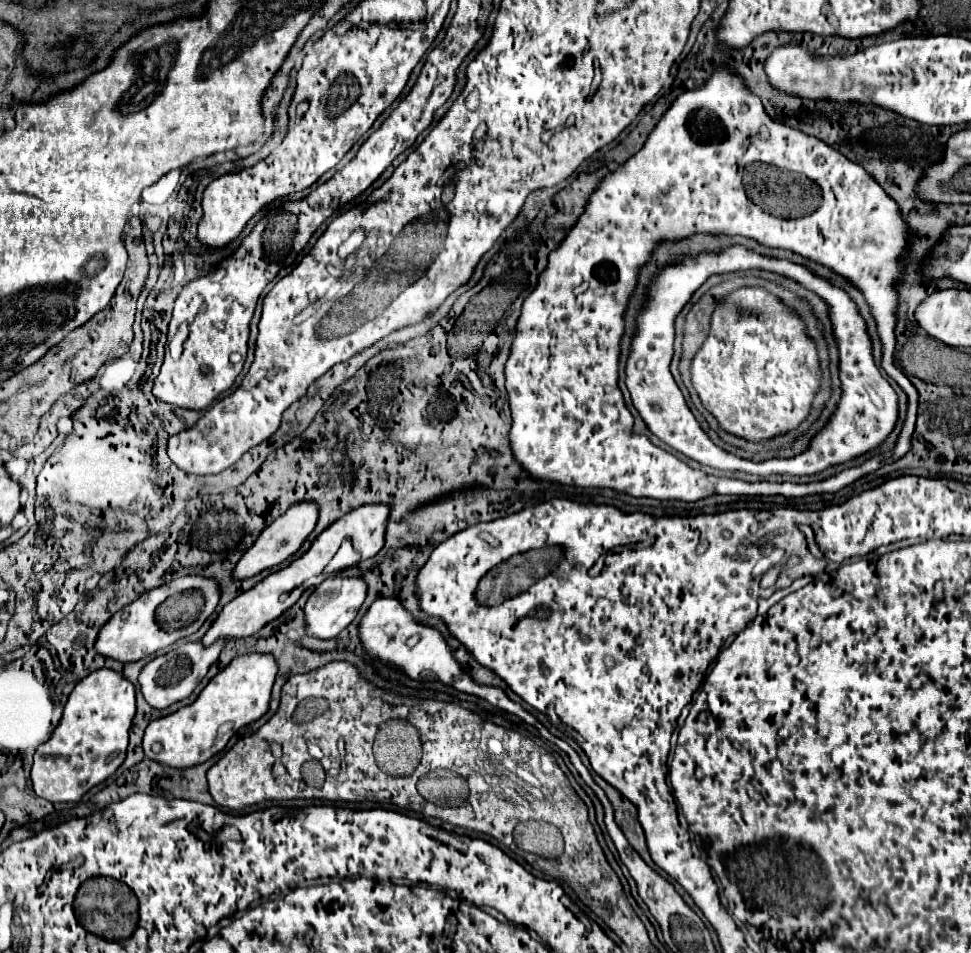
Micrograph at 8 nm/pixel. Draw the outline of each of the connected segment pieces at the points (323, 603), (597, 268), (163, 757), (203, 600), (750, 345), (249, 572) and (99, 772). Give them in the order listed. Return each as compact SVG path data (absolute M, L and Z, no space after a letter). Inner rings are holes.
M329 578L319 584L305 604L305 632L313 638L331 640L353 622L365 600L365 582L357 578Z
M717 66L713 70L713 74L709 76L709 80L699 88L699 90L689 90L681 96L677 96L673 100L673 104L669 106L669 110L663 114L663 118L659 120L659 124L653 128L653 132L649 134L647 142L643 144L643 148L631 156L625 164L617 166L617 170L613 170L611 174L607 174L599 186L595 188L595 192L591 192L587 196L585 202L585 210L583 214L577 218L575 226L565 234L565 238L561 240L561 244L557 244L557 248L549 254L549 264L547 268L541 272L535 288L529 292L529 296L525 298L523 306L521 306L521 316L517 320L517 328L515 328L515 336L513 336L513 344L511 344L511 354L509 360L505 364L505 380L507 380L507 394L509 394L509 408L511 408L511 430L509 430L509 446L511 446L511 454L513 460L521 466L521 470L525 470L533 480L545 480L545 482L557 482L557 484L571 484L571 486L579 486L579 488L613 488L617 492L635 496L635 498L655 498L655 500L681 500L681 502L697 502L703 500L707 496L713 494L727 494L727 496L785 496L785 498L801 498L801 496L815 496L815 494L827 494L827 492L839 492L841 488L853 484L855 480L875 472L885 464L891 464L899 458L903 458L909 450L911 450L911 436L915 432L915 420L917 420L917 406L919 406L919 392L913 386L913 382L907 378L905 372L901 372L901 368L895 362L895 354L897 354L897 340L895 340L895 328L897 328L897 310L899 310L899 278L903 276L905 268L907 268L907 258L911 256L911 246L913 240L917 238L917 232L911 230L911 226L907 224L907 220L903 218L903 210L899 208L899 204L873 180L873 176L869 176L859 164L847 160L843 154L839 154L837 150L833 150L831 146L827 146L825 142L817 140L817 138L809 138L807 134L789 128L787 124L771 124L771 118L767 116L767 112L763 110L763 104L759 100L757 94L753 94L749 90L749 86L745 84L745 78L737 72L733 72L727 66ZM755 162L767 164L771 168L777 170L777 178L771 176L769 172L761 172L759 166L755 166ZM697 232L707 232L707 234L741 234L747 238L755 238L761 244L773 246L773 248L787 248L793 250L805 258L811 258L815 262L821 262L825 266L829 266L835 272L845 272L845 276L863 290L867 304L871 306L871 314L877 320L879 326L879 338L883 342L883 362L881 366L885 368L885 372L907 392L909 396L909 410L907 410L907 420L905 426L899 434L899 440L895 444L895 448L887 454L874 456L861 464L859 468L849 468L839 472L837 476L825 480L825 482L813 482L813 484L771 484L771 482L755 482L755 484L747 484L741 480L729 480L729 478L715 478L709 476L701 470L691 470L689 466L685 466L679 458L675 458L673 454L653 446L649 442L647 436L639 436L633 432L633 416L631 412L623 406L623 396L617 390L617 364L619 364L619 342L623 336L623 310L625 304L637 284L637 270L641 268L641 264L645 264L649 260L649 254L653 250L653 246L659 240L679 240L679 238L687 238L691 234Z
M237 656L203 688L191 706L179 708L175 714L163 716L147 726L143 736L145 756L177 770L207 762L227 746L233 734L237 734L243 726L259 720L269 710L269 696L275 674L277 664L273 656Z
M181 576L145 592L133 604L115 612L99 630L95 650L103 658L117 660L121 664L137 662L147 654L159 652L175 644L179 638L191 636L201 628L201 624L211 616L219 602L219 586L211 578L201 576Z
M743 286L731 292L725 300L745 310L757 310L759 314L757 318L739 320L731 326L723 324L721 318L711 320L711 334L707 336L707 340L703 342L703 346L699 348L699 352L691 362L693 388L697 390L701 404L715 416L717 424L725 432L743 438L747 442L773 440L799 428L811 414L813 396L821 388L821 362L817 356L817 342L807 334L805 320L765 288Z
M301 502L301 504L291 506L283 516L279 516L273 524L269 524L261 532L257 542L241 556L241 560L233 568L233 578L235 580L247 580L247 578L253 578L253 576L261 574L263 570L269 570L273 566L283 564L287 558L291 558L291 554L295 554L301 548L305 538L313 532L313 528L317 524L317 516L319 516L317 506L311 504L311 502Z
M97 670L83 678L65 704L51 738L35 750L31 782L37 796L57 802L79 802L123 764L129 728L135 716L135 686L113 670Z

